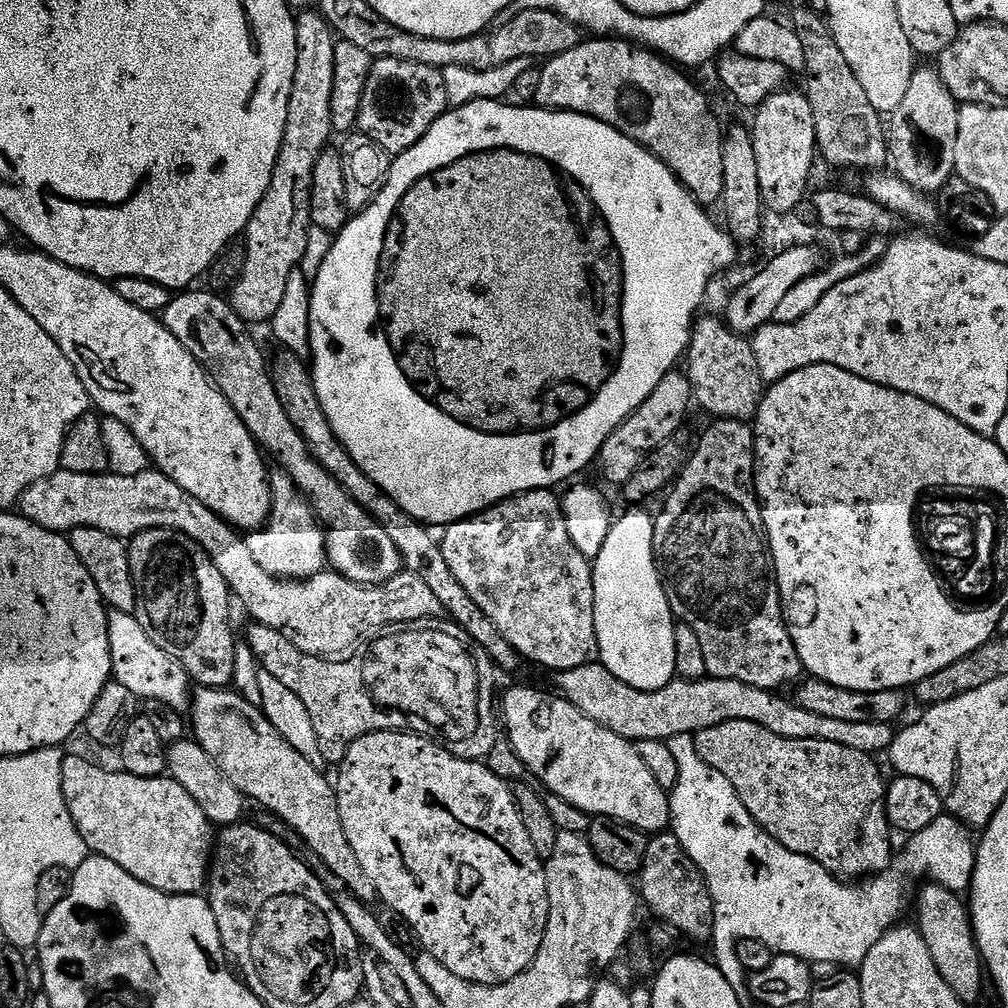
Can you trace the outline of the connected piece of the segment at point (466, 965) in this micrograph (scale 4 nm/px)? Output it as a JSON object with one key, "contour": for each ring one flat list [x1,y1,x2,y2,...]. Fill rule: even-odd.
{"contour":[[375,732,374,734,366,734,362,738,355,740,350,746,350,750,346,754,346,758,338,766,340,772,334,776,334,787,336,789,336,797,338,798,338,814,342,814,342,830,346,830,346,842,350,842,350,850,354,850,354,858,358,858,358,862,362,862,362,870,366,870,370,882,374,882,376,894,385,905,394,910,398,910,398,914,402,914,402,918,406,918,406,922,414,933,415,939,420,948,425,952,429,952,434,958,438,958,438,962,442,962,442,966,446,966,451,973,458,975,460,978,468,979,472,983,482,984,502,984,516,979,518,974,522,974,534,962,535,956,538,954,539,947,542,946,543,936,546,934,546,922,548,921,548,891,546,890,546,874,544,873,545,861,534,850,534,842,530,842,530,834,526,834,526,826,522,826,522,818,516,809,516,803,512,797,512,790,509,781,498,778,498,774,494,774,488,768,487,763,479,760,463,760,454,754,447,752,444,747,437,741,429,740,427,736,417,736,415,732]]}

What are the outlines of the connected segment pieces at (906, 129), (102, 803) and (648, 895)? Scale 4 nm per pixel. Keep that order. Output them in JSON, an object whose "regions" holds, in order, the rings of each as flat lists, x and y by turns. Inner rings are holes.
{"regions":[[[917,67,913,71,906,95,902,97,900,105,890,113,886,135,891,171,914,190,925,194,939,193,944,183,952,179,956,170,954,146,958,146,960,110,961,105,946,90,935,67],[920,144,928,144,928,152,920,148]],[[69,753,65,755,62,764,62,794,66,799,66,806,70,810,70,816,74,820,75,826,78,827,78,832,82,834,83,841,86,842,89,851,93,855,110,858,112,862,117,863,128,874,134,875,134,878,137,878,138,881,144,882,156,890,162,890,163,893,170,893,172,895,199,895,205,889,215,845,216,834,214,825,211,820,206,818,206,814,203,813,198,802,195,802,194,798,178,782,174,782,172,777,163,776,150,779,138,778,136,775,130,775,123,770,108,772,106,769,92,764,88,759,78,754]],[[670,830,657,832,648,841,646,858,638,873,638,896,657,916,661,925,672,929,673,933,685,936,688,940,697,940,708,944,714,934,714,902,704,881,704,875,696,863,682,850,682,842]]]}

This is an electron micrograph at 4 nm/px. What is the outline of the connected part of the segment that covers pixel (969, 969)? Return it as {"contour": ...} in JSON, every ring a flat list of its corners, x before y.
{"contour":[[931,882,924,886,920,897,914,900,915,923,926,946,930,946,930,958,934,958,934,966,938,966,938,974,942,974,946,986,954,990,963,1004,972,1006,984,988,984,980,986,984,986,969,980,958,980,950,976,947,976,936,972,932,969,905,961,893,946,890,946,886]]}

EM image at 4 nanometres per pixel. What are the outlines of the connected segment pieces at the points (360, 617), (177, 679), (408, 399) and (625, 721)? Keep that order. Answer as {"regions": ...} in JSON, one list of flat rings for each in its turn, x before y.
{"regions":[[[111,470,104,474,74,474,73,472,55,472,50,478,42,478,34,482,20,496,18,505,19,515,25,516,30,522,42,526,51,532,71,534,75,528,93,528,106,530,106,534,117,536,119,540,129,541,139,532,148,528,165,528,186,534,200,547,205,554,218,566,222,578,226,578,228,591,244,603,246,611,252,615,255,623,263,624,266,628,273,628,286,638,286,642,294,642,298,650,311,656,325,658,340,658,348,652,371,628,388,630,393,626,416,626,421,622,432,622,436,615,441,615,442,609,434,593,426,586,422,578,412,572,402,570,394,578,384,584,355,584,339,576,337,572,325,570,308,580,281,580,279,576,271,576,250,554,247,543,241,533,233,528,227,520,220,519,215,512,211,512,206,505,198,502,182,486,178,486,169,476,159,470,149,470,142,474,123,476]],[[109,611,108,637,115,683,126,686,126,690,130,690,130,694,134,694,141,701,166,702,166,706,179,713,189,707,190,677,187,670,173,660,170,654,166,654,166,650,158,650,158,646,150,642,150,634,146,634,146,630,136,621,133,613]],[[497,99,497,100,476,100,476,101,472,101,472,102,470,102,470,103,469,103,469,104,466,104,466,105,462,105,462,106,460,106,460,107,453,107,453,108,452,108,452,109,451,109,451,110,449,110,449,111,447,111,447,112,445,112,445,113,444,113,444,115,442,115,442,116,440,116,440,117,438,117,438,118,437,118,437,120,436,120,436,121,435,121,435,122,434,122,434,126,430,126,430,130,429,130,429,131,428,131,428,133,427,133,427,134,425,134,425,135,424,135,424,137,422,137,422,138,421,138,421,139,420,139,420,141,418,141,418,143,417,143,417,144,415,144,415,145,414,145,414,146,410,146,410,150,406,150,406,151,405,151,405,152,401,152,401,153,399,153,399,155,397,155,397,156,396,156,396,157,395,157,395,159,393,159,393,161,392,161,392,169,390,169,390,171,389,171,389,172,388,172,388,181,387,181,387,182,386,182,386,183,385,183,385,184,384,184,384,185,383,185,383,186,382,186,382,190,381,190,381,191,380,191,380,193,379,193,379,194,377,194,377,196,376,196,376,201,375,201,375,202,373,202,373,203,372,203,372,205,370,205,370,207,368,207,368,208,363,208,363,210,361,210,361,212,358,212,358,213,355,213,355,215,353,215,353,216,352,216,352,217,351,217,351,219,349,219,349,221,348,221,348,224,347,224,347,226,346,226,346,227,344,227,344,229,343,229,343,230,342,230,342,231,341,231,341,232,338,232,338,233,335,233,335,236,334,236,334,239,333,239,333,241,332,241,332,249,331,249,331,250,330,250,330,254,326,254,326,262,322,262,322,270,318,270,318,274,317,274,317,275,316,275,316,279,315,279,315,280,313,280,313,281,311,281,311,284,310,284,310,291,311,291,311,294,312,294,312,297,311,297,311,298,310,298,310,346,311,346,311,347,312,347,312,358,311,358,311,361,310,361,310,371,311,371,311,374,312,374,312,381,313,381,313,382,314,382,314,390,315,390,315,391,316,391,316,393,317,393,317,394,318,394,318,402,319,402,319,403,320,403,320,405,321,405,321,406,322,406,322,410,323,410,323,411,324,411,324,413,325,413,325,414,326,414,326,418,327,418,327,419,328,419,328,421,329,421,329,422,330,422,330,426,331,426,331,427,332,427,332,429,333,429,333,430,334,430,334,434,335,434,335,435,336,435,336,437,337,437,337,438,339,438,339,440,340,440,340,441,341,441,341,442,342,442,342,443,343,443,343,444,344,444,344,445,345,445,345,446,346,446,346,450,347,450,347,451,348,451,348,453,350,453,350,454,351,454,351,456,352,456,352,457,353,457,353,458,354,458,354,462,355,462,355,463,356,463,356,464,357,464,357,466,359,466,359,468,360,468,360,469,361,469,361,470,362,470,362,471,364,471,364,472,365,472,365,473,366,473,366,475,368,475,368,476,369,476,369,478,371,478,371,479,372,479,372,480,373,480,373,481,374,481,374,483,376,483,376,484,377,484,377,486,378,486,378,487,379,487,379,488,380,488,380,491,381,491,381,492,382,492,382,493,384,493,384,494,385,494,385,495,387,495,387,496,388,496,388,497,389,497,389,499,391,499,391,500,393,500,393,501,394,501,394,503,396,503,396,504,397,504,397,505,398,505,398,506,399,506,399,507,400,507,400,508,401,508,401,510,402,510,402,511,404,511,404,512,405,512,405,514,407,514,407,515,408,515,408,516,410,516,410,517,412,517,412,518,413,518,413,519,415,519,415,520,416,520,416,521,419,521,419,522,420,522,420,523,421,523,421,524,423,524,423,525,425,525,425,526,433,526,433,525,432,525,432,524,440,524,440,525,439,525,439,526,447,526,447,525,449,525,449,524,456,524,456,523,457,523,457,522,458,522,458,521,459,521,459,520,466,520,466,519,468,519,468,517,470,517,470,516,475,516,475,515,476,515,476,513,477,513,477,512,485,512,485,511,486,511,486,510,487,510,487,508,493,508,493,507,494,507,494,505,496,505,496,504,501,504,501,502,503,502,503,501,504,501,504,500,508,500,508,499,510,499,510,497,511,497,511,496,516,496,516,495,518,495,518,494,519,494,519,492,529,492,529,491,530,491,530,490,534,490,534,489,535,489,535,488,551,488,551,489,555,489,555,488,556,488,556,487,557,487,557,485,556,485,556,484,560,484,560,483,562,483,562,482,563,482,563,480,568,480,568,479,570,479,570,478,571,478,571,476,576,476,576,475,578,475,578,474,579,474,579,472,580,472,580,471,582,471,582,470,583,470,583,468,584,468,584,467,586,467,586,466,587,466,587,464,588,464,588,463,590,463,590,462,591,462,591,460,592,460,592,463,593,463,593,461,595,461,595,460,596,460,596,459,597,459,597,457,599,457,599,455,600,455,600,447,601,447,601,446,602,446,602,445,604,445,604,443,605,443,605,442,606,442,606,438,610,438,610,434,611,434,611,433,612,433,612,431,614,431,614,429,615,429,615,428,616,428,616,427,618,427,618,426,619,426,619,424,621,424,621,423,622,423,622,422,623,422,623,420,625,420,625,419,626,419,626,417,627,417,627,416,628,416,628,415,629,415,629,414,631,414,631,413,632,413,632,412,633,412,633,411,634,411,634,410,638,410,638,406,642,406,642,402,646,402,646,398,650,398,650,394,651,394,651,393,652,393,652,391,653,391,653,390,654,390,654,386,658,386,658,382,662,382,662,378,663,378,663,377,664,377,664,376,665,376,665,374,666,374,666,373,668,373,668,372,671,372,671,371,673,371,673,369,675,369,675,368,676,368,676,367,677,367,677,365,679,365,679,364,676,364,676,363,678,363,678,362,679,362,679,360,680,360,680,363,681,363,681,360,682,360,682,357,683,357,683,356,684,356,684,355,685,355,685,353,687,353,687,350,688,350,688,343,689,343,689,342,690,342,690,338,691,338,691,337,692,337,692,329,693,329,693,327,694,327,694,321,695,321,695,320,696,320,696,319,697,319,697,316,698,316,698,313,699,313,699,312,700,312,700,311,701,311,701,309,700,309,700,310,699,310,699,308,700,308,700,303,702,303,702,302,703,302,703,300,704,300,704,295,706,295,706,294,707,294,707,292,708,292,708,283,710,283,710,282,711,282,711,280,712,280,712,275,714,275,714,274,715,274,715,272,720,272,720,271,722,271,722,270,723,270,723,268,728,268,728,267,730,267,730,266,731,266,731,264,732,264,732,263,734,263,734,262,735,262,735,260,736,260,736,251,738,251,738,245,737,245,737,243,736,243,736,241,735,241,735,240,733,240,733,239,732,239,732,237,731,237,731,236,729,236,729,235,728,235,728,233,727,233,727,231,725,231,725,229,724,229,724,228,723,228,723,227,721,227,721,225,720,225,720,228,719,228,719,226,718,226,718,225,716,225,716,224,715,224,715,222,714,222,714,221,712,221,712,220,711,220,711,218,710,218,710,217,708,217,708,216,707,216,707,214,706,214,706,213,704,213,704,212,707,212,707,211,706,211,706,208,705,208,705,205,703,205,703,204,700,204,700,203,698,203,698,201,696,201,696,200,695,200,695,198,694,198,694,197,693,197,693,196,692,196,692,195,690,195,690,193,688,193,688,192,687,192,687,191,686,191,686,189,684,189,684,187,682,187,682,185,681,185,681,184,680,184,680,180,679,180,679,179,678,179,678,178,677,178,677,176,675,176,675,175,674,175,674,174,673,174,673,173,672,173,672,172,671,172,671,170,670,170,670,169,669,169,669,168,668,168,668,167,666,167,666,165,664,165,664,163,663,163,663,162,662,162,662,161,661,161,661,160,659,160,659,159,658,159,658,157,657,157,657,156,655,156,655,155,654,155,654,154,650,154,650,150,646,150,646,149,645,149,645,148,643,148,643,147,642,147,642,145,641,145,641,144,639,144,639,143,638,143,638,142,634,142,634,141,633,141,633,140,631,140,631,139,630,139,630,138,626,138,626,134,622,134,622,133,621,133,621,132,619,132,619,131,618,131,618,129,616,129,616,128,611,128,611,127,610,127,610,126,606,126,606,125,605,125,605,124,603,124,603,123,602,123,602,122,598,122,598,121,597,121,597,120,595,120,595,119,594,119,594,118,590,118,590,117,589,117,589,116,579,116,579,114,578,114,578,113,576,113,576,112,562,112,562,111,559,111,559,110,549,110,549,109,546,109,546,108,542,108,542,107,539,107,539,106,520,106,520,107,524,107,524,108,515,108,515,106,514,106,514,105,512,105,512,104,506,104,506,103,507,103,507,102,501,102,501,101,500,101,500,100,499,100,499,99]],[[593,662,586,666,578,666,569,672,557,672,555,691,569,700,586,718,598,722,606,730,614,730,622,738,633,742,638,740,666,740,678,734,695,734,710,726,722,726,722,722,758,722,758,726,766,726,774,734,782,734,782,738,802,738,803,740,821,740,822,742,838,742,838,746,850,746,850,750,862,750,869,754,887,753,894,735,893,725,882,722,838,722,835,718,822,718,818,714,810,714,802,710,791,699,783,700,783,695,767,688,750,686,746,682,733,680,702,680,672,679,666,686,653,692,639,692,634,686,626,686,606,666]]]}

